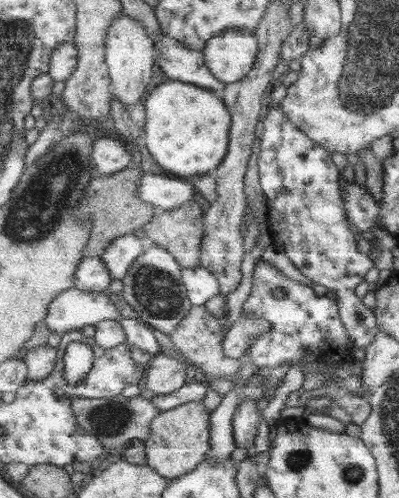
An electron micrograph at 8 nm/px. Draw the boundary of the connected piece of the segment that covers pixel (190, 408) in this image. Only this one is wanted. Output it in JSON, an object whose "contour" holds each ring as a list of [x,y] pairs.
{"contour":[[[203,401],[188,402],[161,411],[151,423],[149,438],[142,442],[146,446],[148,465],[169,480],[195,471],[208,458],[208,452],[212,449],[210,413]]]}

